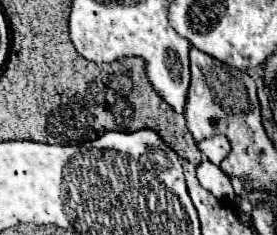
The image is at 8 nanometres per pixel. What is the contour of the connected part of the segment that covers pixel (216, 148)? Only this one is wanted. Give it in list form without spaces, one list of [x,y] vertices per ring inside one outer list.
[[[214,135],[208,141],[200,141],[196,145],[208,157],[208,161],[212,161],[214,165],[220,165],[222,159],[230,153],[230,143],[222,135]]]

